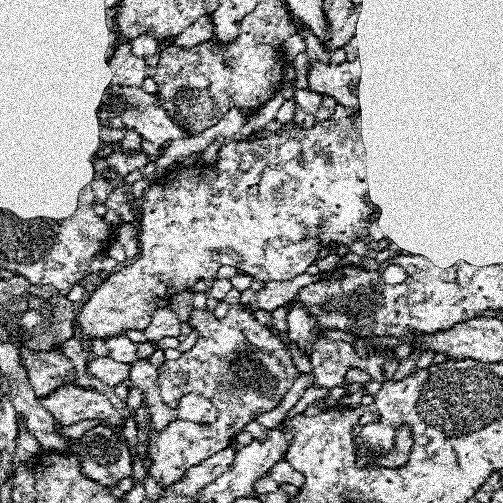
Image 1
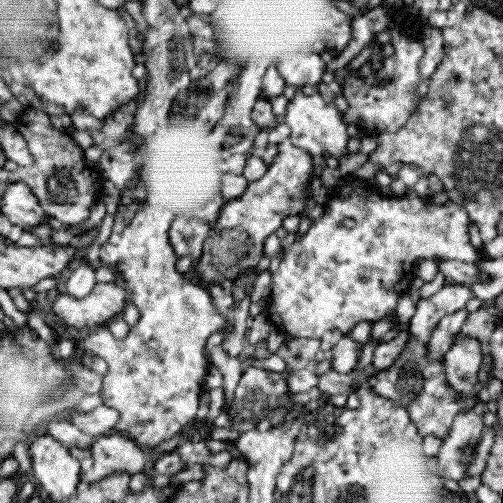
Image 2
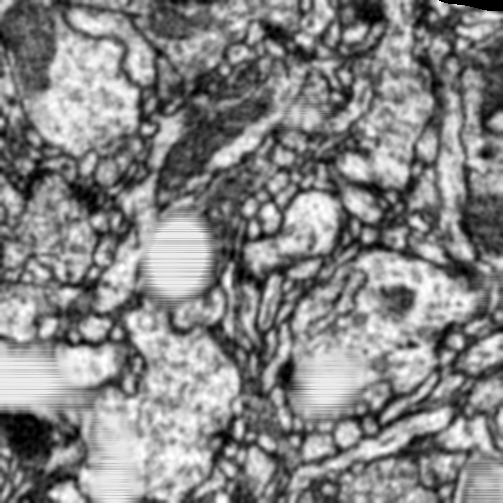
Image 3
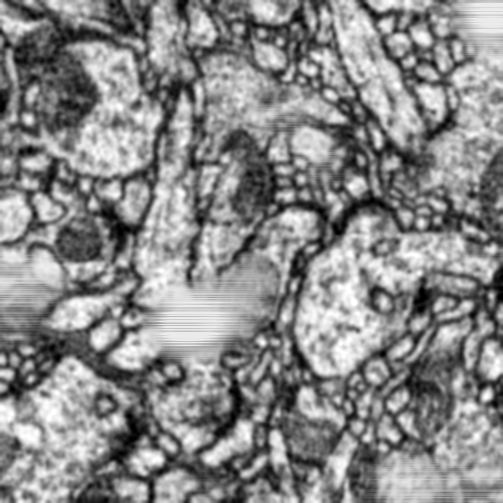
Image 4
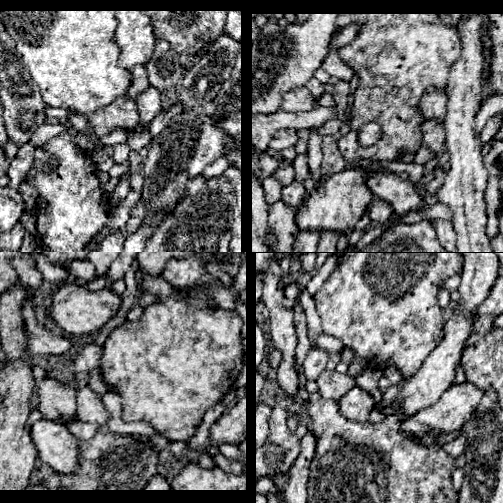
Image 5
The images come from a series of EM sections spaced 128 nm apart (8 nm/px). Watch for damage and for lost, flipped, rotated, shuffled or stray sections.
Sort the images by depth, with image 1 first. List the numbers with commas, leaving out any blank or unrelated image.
1, 5, 3, 2, 4

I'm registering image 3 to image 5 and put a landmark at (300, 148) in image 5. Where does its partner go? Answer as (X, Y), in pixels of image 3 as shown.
(295, 164)

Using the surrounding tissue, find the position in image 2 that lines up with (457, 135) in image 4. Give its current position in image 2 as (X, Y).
(437, 106)

